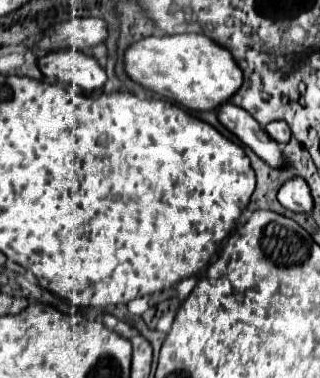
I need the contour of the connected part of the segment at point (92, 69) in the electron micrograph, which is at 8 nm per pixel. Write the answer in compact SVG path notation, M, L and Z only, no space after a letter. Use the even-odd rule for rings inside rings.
M73 49L55 51L41 57L39 69L45 77L57 77L57 81L61 81L63 85L75 83L85 93L103 87L103 83L107 81L105 69L101 69L93 57Z

